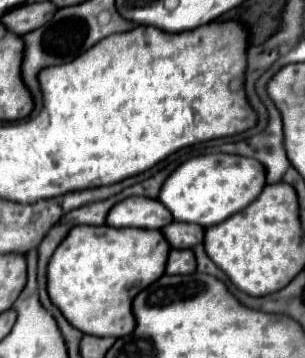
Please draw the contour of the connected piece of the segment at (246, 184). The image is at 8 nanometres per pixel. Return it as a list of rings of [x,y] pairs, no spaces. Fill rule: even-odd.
[[[204,154],[178,166],[164,182],[158,200],[172,212],[174,220],[208,228],[244,210],[260,196],[264,186],[266,170],[258,160],[234,154]]]

